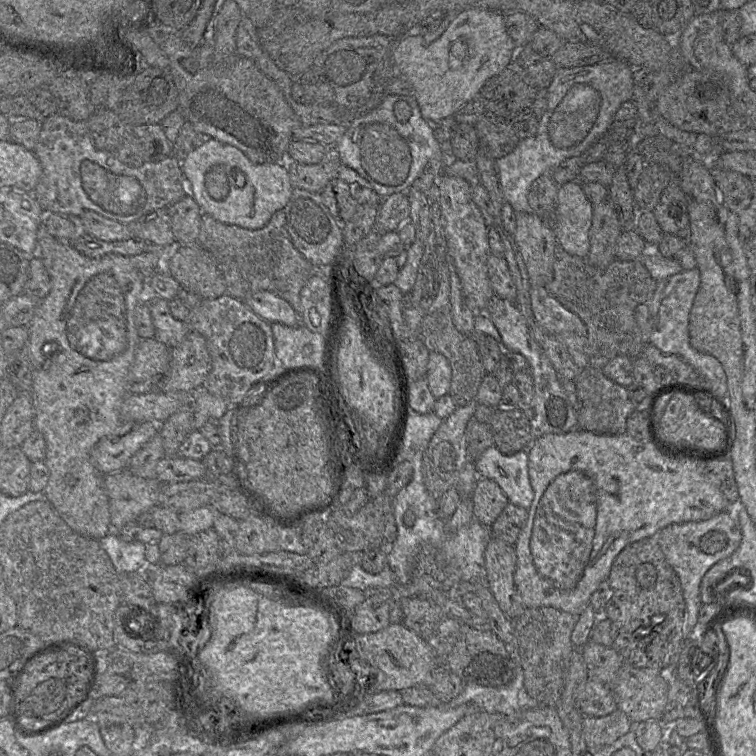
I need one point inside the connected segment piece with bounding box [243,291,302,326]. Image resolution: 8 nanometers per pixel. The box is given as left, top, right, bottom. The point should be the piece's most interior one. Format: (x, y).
(270, 307)

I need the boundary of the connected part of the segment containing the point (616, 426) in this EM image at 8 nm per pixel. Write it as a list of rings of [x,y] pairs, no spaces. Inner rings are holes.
[[[585,367],[574,380],[580,408],[577,428],[601,435],[621,435],[626,432],[627,418],[636,410],[627,388],[607,378],[602,369]]]

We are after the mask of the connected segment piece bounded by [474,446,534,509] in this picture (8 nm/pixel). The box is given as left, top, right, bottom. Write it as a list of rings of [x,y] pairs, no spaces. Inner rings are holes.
[[[491,446],[475,459],[474,465],[478,476],[497,483],[510,503],[530,507],[534,492],[528,475],[528,449],[506,456]]]

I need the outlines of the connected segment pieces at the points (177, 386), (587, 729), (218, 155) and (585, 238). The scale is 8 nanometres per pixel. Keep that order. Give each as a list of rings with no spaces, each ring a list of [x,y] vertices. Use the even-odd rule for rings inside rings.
[[[190,331],[180,345],[170,350],[170,371],[162,392],[204,391],[202,386],[211,370],[204,337]]]
[[[619,708],[602,717],[584,717],[583,737],[588,748],[602,748],[632,729],[633,722]]]
[[[215,139],[189,153],[181,164],[190,196],[203,214],[224,224],[261,229],[291,198],[293,186],[285,162],[254,164],[236,147]]]
[[[580,181],[558,188],[553,231],[564,251],[581,258],[588,256],[592,219],[593,205],[587,199]]]

